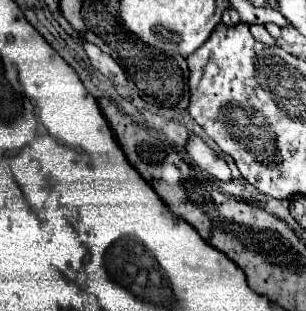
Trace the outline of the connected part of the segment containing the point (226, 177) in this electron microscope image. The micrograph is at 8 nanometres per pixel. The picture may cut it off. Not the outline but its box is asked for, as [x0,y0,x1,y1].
[187,136,231,182]

